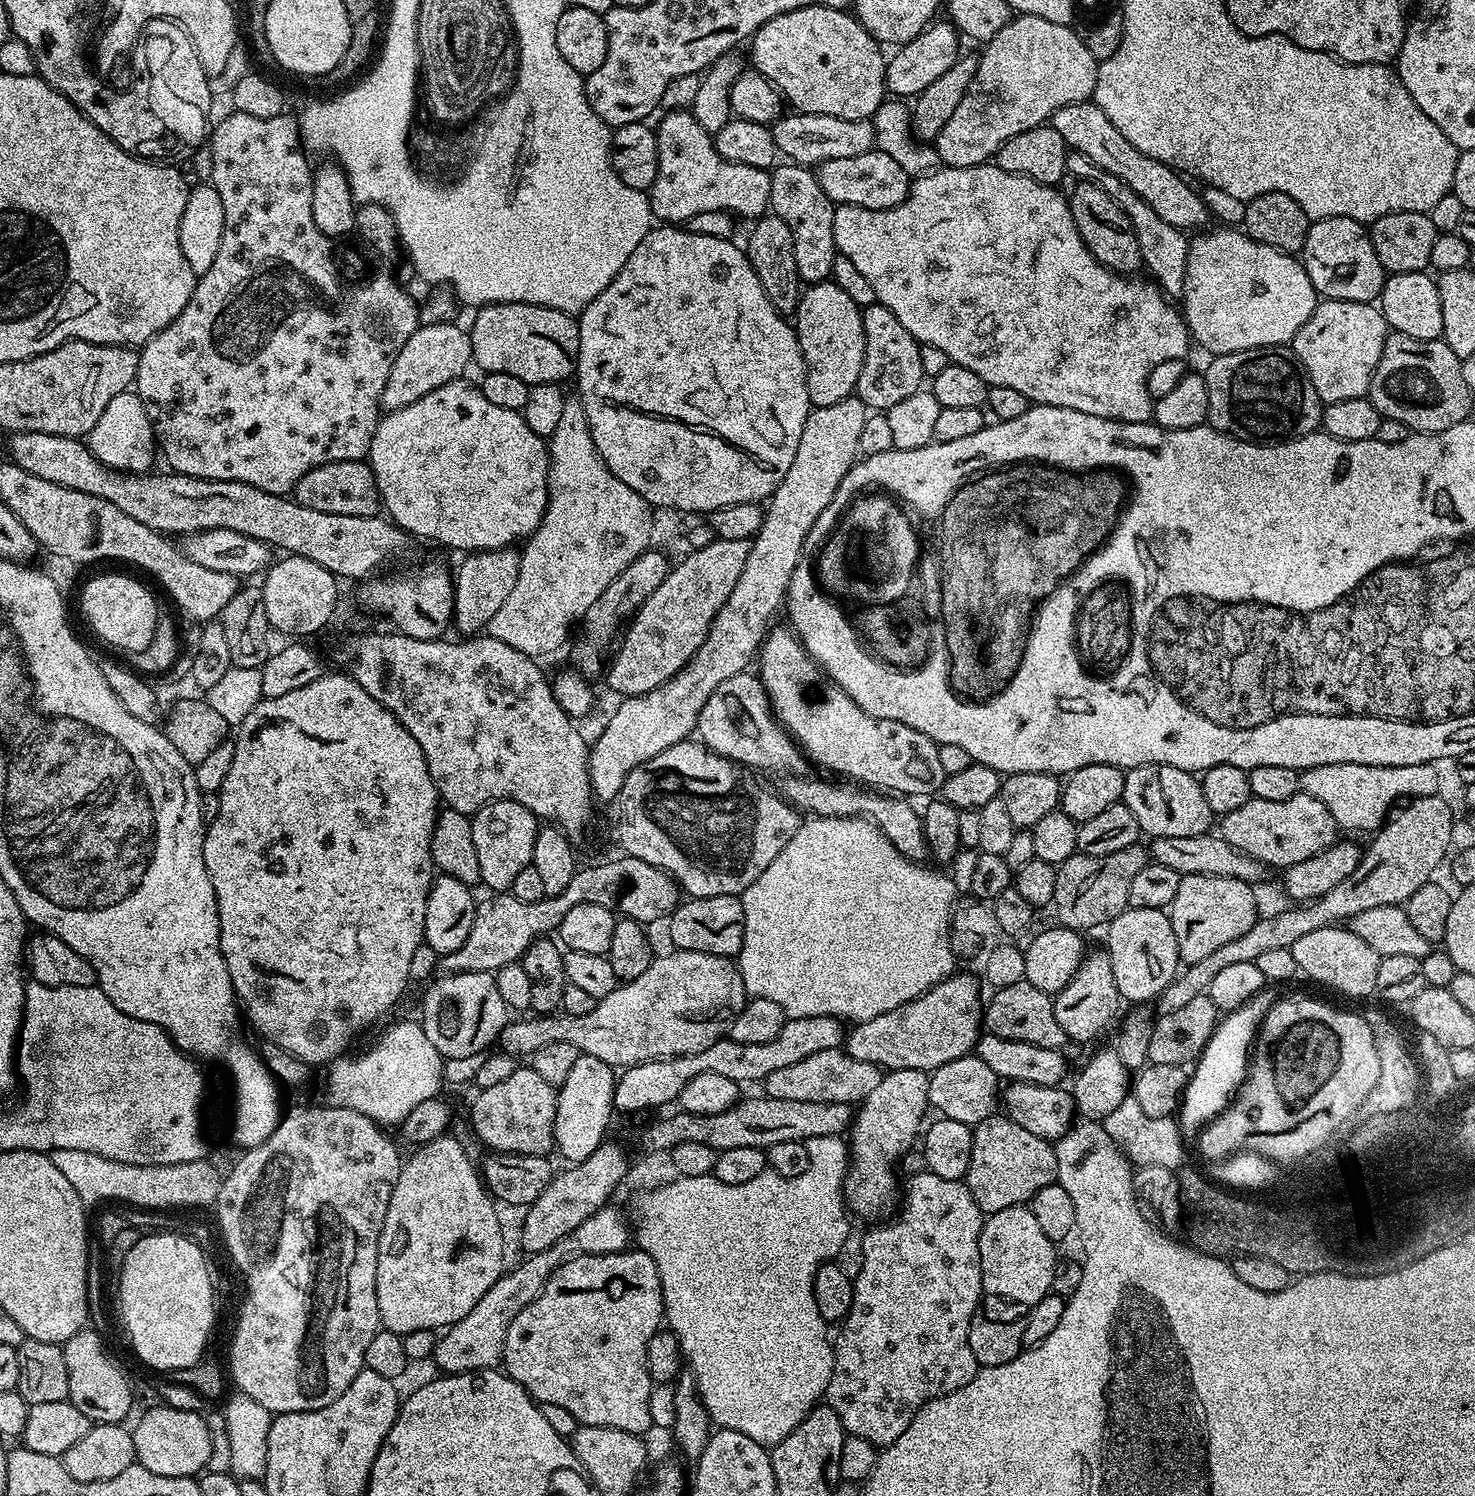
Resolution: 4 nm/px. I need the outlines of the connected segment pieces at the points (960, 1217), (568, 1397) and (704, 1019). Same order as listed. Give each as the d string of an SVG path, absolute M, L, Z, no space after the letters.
M927 1170L911 1173L907 1179L908 1185L905 1188L903 1185L902 1188L902 1203L899 1205L899 1208L901 1207L900 1213L898 1213L898 1208L898 1211L891 1218L869 1227L872 1229L865 1234L864 1241L860 1244L860 1269L854 1272L852 1305L842 1321L844 1329L841 1330L836 1344L834 1340L834 1370L830 1374L830 1382L826 1393L826 1402L832 1407L834 1414L838 1414L845 1433L849 1436L866 1438L866 1442L877 1446L892 1444L906 1431L906 1426L910 1426L914 1414L918 1414L918 1410L922 1410L922 1406L926 1406L926 1402L930 1402L939 1396L948 1396L954 1390L966 1386L976 1377L978 1371L974 1350L970 1350L970 1322L978 1315L979 1308L976 1307L980 1304L980 1296L985 1295L982 1286L980 1255L978 1254L980 1231L984 1225L985 1217L982 1215L980 1207L974 1202L974 1198L964 1180L938 1178L938 1174Z
M625 1250L614 1254L573 1256L548 1276L546 1286L540 1291L538 1298L534 1298L534 1302L530 1302L530 1306L526 1306L526 1310L522 1310L522 1314L518 1314L518 1318L514 1318L514 1322L510 1322L510 1330L506 1330L502 1368L508 1373L511 1380L518 1382L528 1391L533 1400L540 1404L563 1406L574 1417L577 1425L606 1426L614 1430L626 1430L630 1434L643 1437L644 1431L653 1427L650 1418L650 1394L653 1383L646 1370L646 1342L650 1342L650 1338L655 1332L661 1331L663 1320L662 1282L658 1278L658 1266L654 1266L654 1258L650 1258L650 1254L639 1250Z
M668 950L665 956L657 955L650 962L650 966L646 966L646 971L640 977L633 980L625 980L610 994L606 994L606 998L596 1001L594 1010L590 1010L590 1014L582 1014L575 1016L569 1012L560 1010L553 1015L529 1015L527 1018L509 1019L508 1025L500 1032L498 1048L501 1048L508 1056L524 1056L530 1058L535 1052L540 1050L542 1046L548 1046L550 1042L570 1042L576 1047L577 1053L581 1056L589 1056L590 1058L598 1058L601 1062L606 1062L613 1070L623 1070L625 1068L634 1067L638 1063L644 1063L647 1060L670 1059L673 1056L684 1056L698 1054L707 1047L712 1046L720 1039L726 1036L729 1026L734 1022L736 1015L742 1011L746 1003L746 993L744 991L744 983L742 982L742 974L740 973L737 961L735 959L719 956L718 954L702 954L698 950Z

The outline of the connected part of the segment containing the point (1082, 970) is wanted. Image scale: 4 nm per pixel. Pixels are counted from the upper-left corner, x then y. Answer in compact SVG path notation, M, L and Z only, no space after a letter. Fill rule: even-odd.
M1104 950L1089 951L1074 978L1070 978L1070 982L1061 992L1055 993L1052 1001L1054 1018L1058 1018L1058 1026L1062 1026L1069 1041L1092 1040L1099 1032L1106 1031L1120 1004L1122 1005L1122 997L1118 982L1114 982L1114 970L1110 966L1107 951Z

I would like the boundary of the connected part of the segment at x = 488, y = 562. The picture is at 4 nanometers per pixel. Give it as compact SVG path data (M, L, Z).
M511 547L495 548L465 555L461 560L464 561L457 566L456 572L454 568L452 581L454 628L457 628L460 634L476 634L487 629L490 618L498 614L502 602L506 602L510 589L514 587L514 582L518 582L520 552Z

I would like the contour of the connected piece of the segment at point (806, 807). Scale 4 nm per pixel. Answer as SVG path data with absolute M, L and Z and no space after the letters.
M812 774L786 776L779 782L781 783L780 788L778 787L779 795L783 796L793 808L801 813L811 814L813 817L846 818L847 816L858 816L860 819L869 820L874 826L878 826L882 830L882 834L886 834L890 843L908 860L920 862L923 861L923 856L929 855L921 813L917 809L915 812L908 805L911 803L899 795L881 794L876 790L865 790L863 787L851 786L844 782L835 784L832 780L815 780Z

